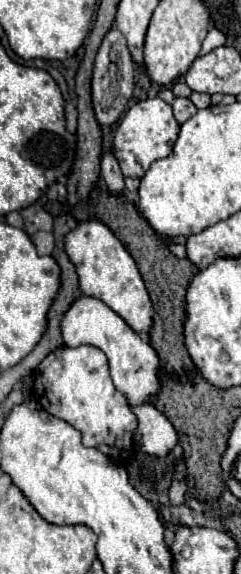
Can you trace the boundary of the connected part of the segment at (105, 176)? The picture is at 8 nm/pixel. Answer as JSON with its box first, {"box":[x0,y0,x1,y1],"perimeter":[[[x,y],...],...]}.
{"box":[102,150,124,194],"perimeter":[[[112,150],[102,154],[102,180],[106,182],[106,186],[112,194],[120,194],[124,190],[124,176],[120,172],[118,160],[114,158]]]}

